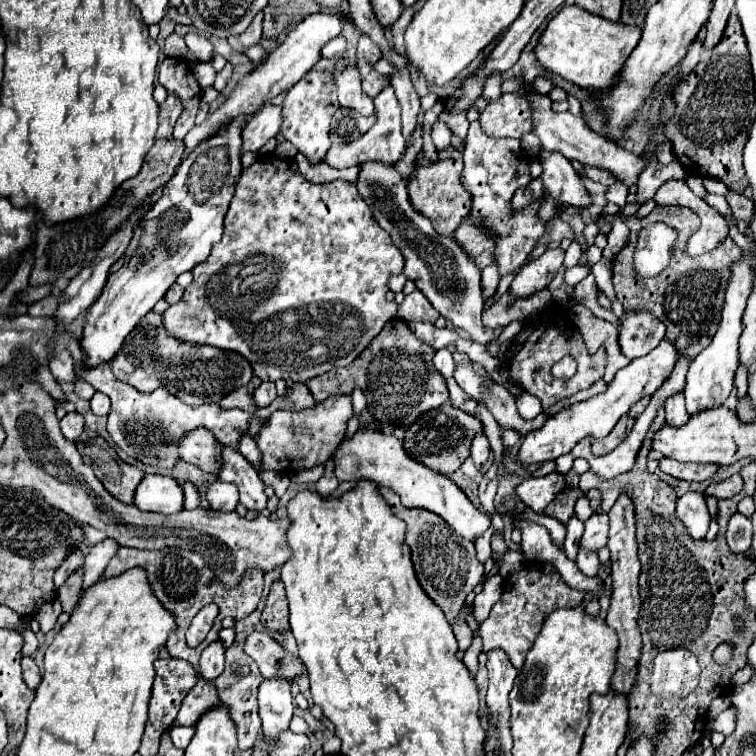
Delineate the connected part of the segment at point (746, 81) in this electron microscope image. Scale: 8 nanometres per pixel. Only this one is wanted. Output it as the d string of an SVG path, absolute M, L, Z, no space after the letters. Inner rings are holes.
M731 13L727 21L727 29L723 31L723 37L719 45L709 53L707 61L699 61L697 67L687 75L687 79L673 89L673 101L675 101L675 121L671 121L667 129L667 139L671 143L677 143L677 161L683 165L685 173L689 177L713 177L723 181L731 191L743 193L747 189L745 181L745 169L743 169L743 147L747 141L747 127L751 125L753 105L755 105L755 93L753 93L753 81L751 81L751 65L749 65L749 53L745 45L743 31L739 29L739 17Z

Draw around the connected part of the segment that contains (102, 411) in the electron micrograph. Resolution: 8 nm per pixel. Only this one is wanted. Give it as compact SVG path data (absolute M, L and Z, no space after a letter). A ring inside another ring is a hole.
M95 393L93 397L91 397L91 411L95 413L95 415L107 415L109 413L109 397L105 397L103 393Z

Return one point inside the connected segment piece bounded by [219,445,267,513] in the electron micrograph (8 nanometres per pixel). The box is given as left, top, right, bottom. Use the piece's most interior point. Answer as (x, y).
(236, 470)

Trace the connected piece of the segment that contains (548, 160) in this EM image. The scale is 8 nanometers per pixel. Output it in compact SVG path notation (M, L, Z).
M541 151L541 165L543 165L543 185L551 191L551 197L573 205L577 209L591 207L591 197L583 187L577 171L561 153Z

